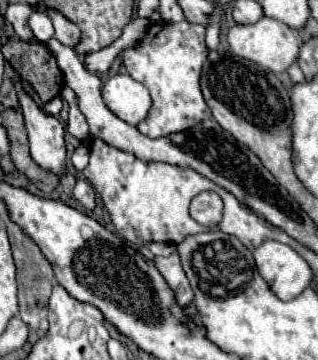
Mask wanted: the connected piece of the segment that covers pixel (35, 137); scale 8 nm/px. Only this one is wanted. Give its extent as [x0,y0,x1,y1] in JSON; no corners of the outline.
[16,83,66,177]

